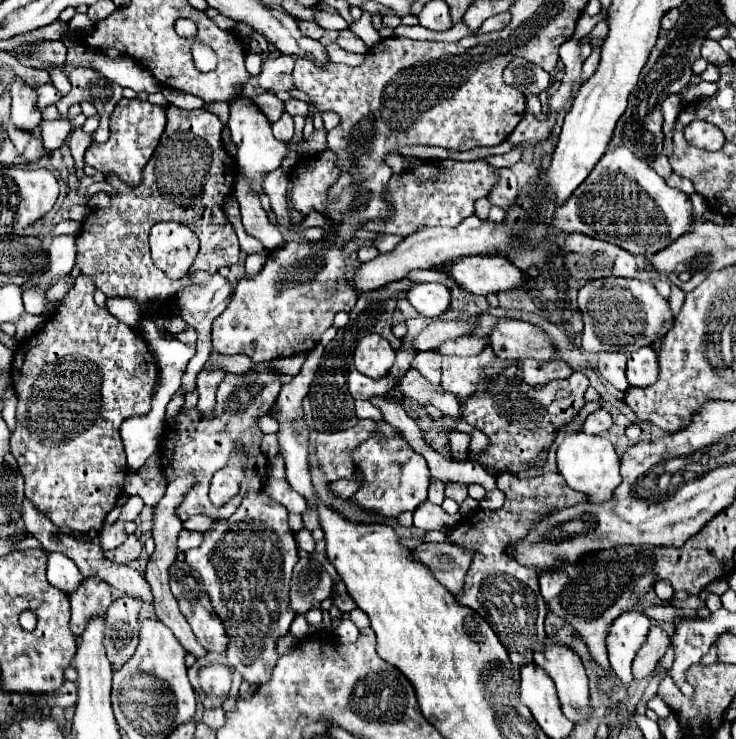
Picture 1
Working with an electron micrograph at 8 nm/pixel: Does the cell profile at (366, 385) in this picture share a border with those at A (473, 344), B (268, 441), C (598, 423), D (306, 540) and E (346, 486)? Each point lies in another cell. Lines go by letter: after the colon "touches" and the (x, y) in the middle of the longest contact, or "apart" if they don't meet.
A: apart
B: apart
C: apart
D: apart
E: apart

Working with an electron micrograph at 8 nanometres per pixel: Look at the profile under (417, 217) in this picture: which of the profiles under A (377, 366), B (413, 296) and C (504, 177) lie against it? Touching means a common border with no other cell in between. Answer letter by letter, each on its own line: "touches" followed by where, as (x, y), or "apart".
A: apart
B: apart
C: touches (493, 182)

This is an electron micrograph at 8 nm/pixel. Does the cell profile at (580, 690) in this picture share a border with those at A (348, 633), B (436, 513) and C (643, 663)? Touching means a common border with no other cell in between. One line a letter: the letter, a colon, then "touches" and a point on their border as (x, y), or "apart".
A: apart
B: apart
C: apart

